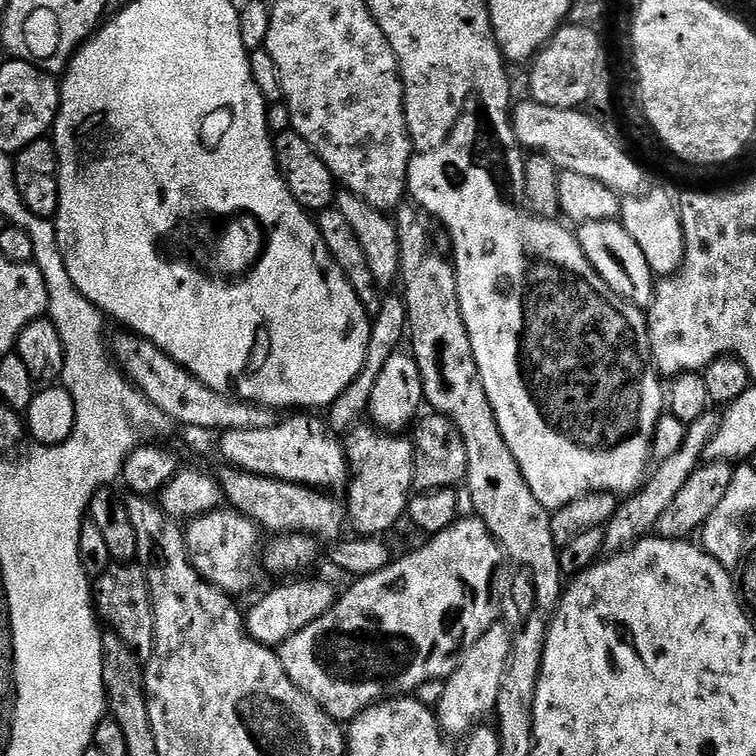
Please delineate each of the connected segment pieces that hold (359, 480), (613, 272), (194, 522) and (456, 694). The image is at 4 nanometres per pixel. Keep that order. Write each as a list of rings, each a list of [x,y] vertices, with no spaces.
[[[360,422],[347,433],[346,451],[350,479],[347,481],[348,500],[346,507],[350,517],[351,527],[362,536],[379,537],[380,532],[388,532],[401,519],[405,519],[408,511],[408,501],[413,495],[412,479],[414,478],[414,444],[407,440],[404,434],[389,434],[368,422]]]
[[[619,219],[586,222],[575,229],[576,241],[582,246],[586,258],[590,258],[590,266],[598,270],[602,282],[614,290],[622,299],[629,300],[637,308],[644,310],[652,303],[654,291],[654,274],[650,270],[650,262],[646,262],[646,254],[638,247],[638,242],[626,234],[624,225]]]
[[[217,510],[207,512],[204,516],[195,516],[187,521],[184,528],[184,545],[188,548],[188,558],[192,565],[200,571],[200,576],[206,578],[214,586],[218,586],[233,598],[240,598],[243,592],[248,592],[256,584],[256,567],[262,564],[261,529],[252,520],[247,520],[235,510]]]
[[[497,622],[490,626],[464,651],[460,664],[454,674],[444,680],[444,693],[434,711],[441,728],[449,737],[463,737],[472,731],[477,724],[485,719],[487,714],[495,713],[498,702],[498,690],[502,690],[502,678],[508,669],[508,659],[512,653],[512,636],[503,623]]]

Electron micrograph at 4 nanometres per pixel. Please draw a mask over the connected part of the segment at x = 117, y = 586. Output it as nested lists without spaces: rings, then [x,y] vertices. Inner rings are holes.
[[[113,562],[101,576],[95,577],[94,607],[99,623],[107,631],[118,634],[118,638],[122,638],[122,642],[126,642],[126,646],[130,646],[136,651],[136,655],[140,657],[141,661],[146,662],[151,658],[154,650],[154,614],[152,613],[152,599],[148,589],[148,573],[139,563]]]

